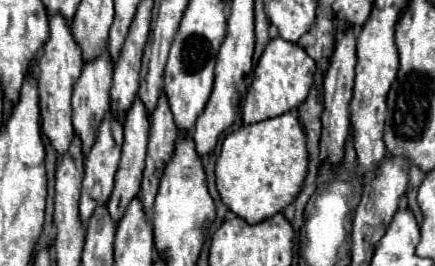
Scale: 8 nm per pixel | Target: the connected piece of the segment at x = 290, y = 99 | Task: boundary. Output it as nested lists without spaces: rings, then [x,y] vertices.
[[[281,37],[271,39],[253,71],[253,81],[243,99],[243,123],[259,123],[299,107],[307,99],[309,87],[313,85],[313,75],[315,61],[297,43],[283,41]]]

